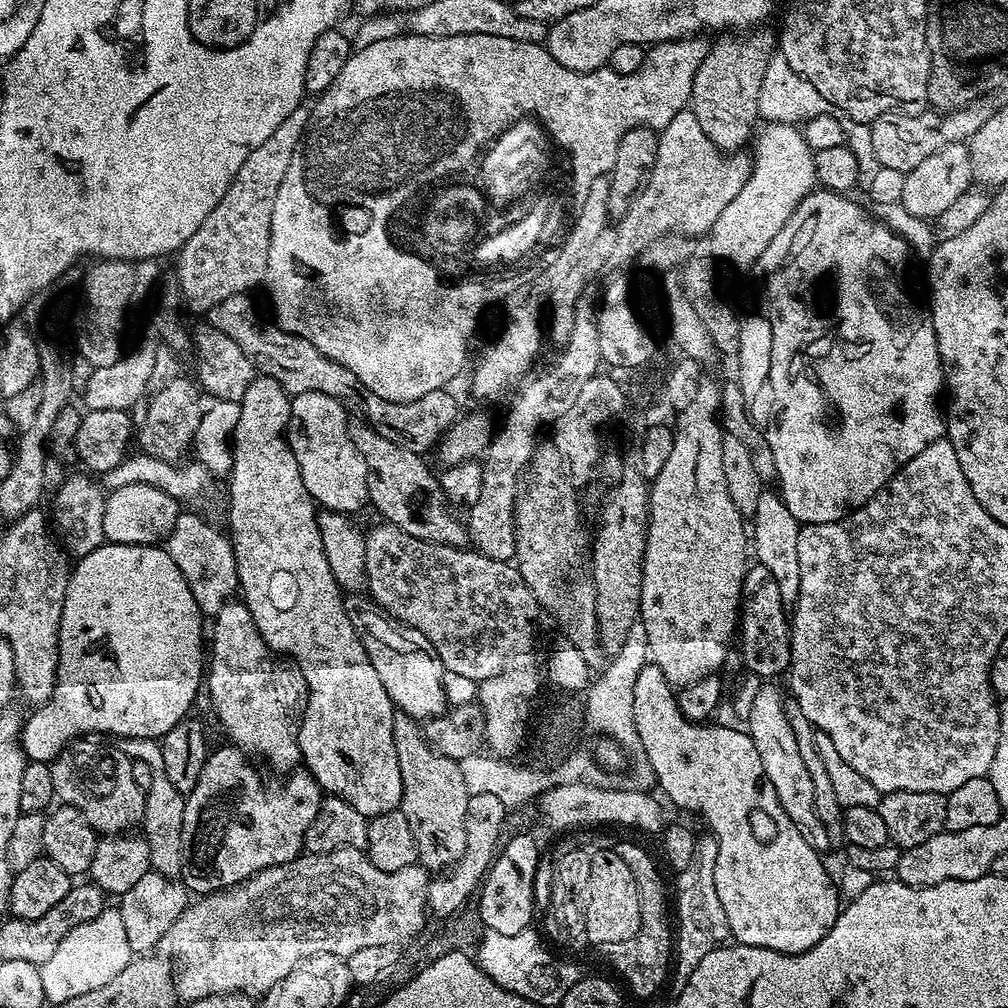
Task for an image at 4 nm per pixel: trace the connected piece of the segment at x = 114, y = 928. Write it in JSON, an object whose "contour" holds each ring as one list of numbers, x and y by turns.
{"contour":[[105,907,98,918,74,926,74,930,58,942,58,950,54,950,50,962,39,965,44,999,49,1005,58,1006,70,998,78,998,78,994,90,994,90,990,98,990,98,986,106,986,110,978,122,974,132,959,134,953,130,942,126,942,119,907]]}

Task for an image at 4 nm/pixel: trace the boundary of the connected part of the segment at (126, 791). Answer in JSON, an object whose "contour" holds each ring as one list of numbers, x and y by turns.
{"contour":[[77,738,59,752,55,760,51,761,51,776,54,778,56,800,60,804,74,806,90,822,97,834,104,836,119,836,133,831,132,828,144,819,144,798,146,793,140,789,138,782,134,782,132,761,118,746,107,748,104,744,95,744,92,738]]}

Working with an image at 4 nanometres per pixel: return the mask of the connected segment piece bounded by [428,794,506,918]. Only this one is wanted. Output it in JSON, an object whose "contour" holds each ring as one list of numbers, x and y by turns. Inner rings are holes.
{"contour":[[494,794,469,796,466,806,466,850,448,874,452,876,445,875,440,878,445,880,428,885,428,910,433,917,453,916,471,901,468,900,471,896,473,899,477,895,484,877,488,875,488,869,492,866,492,861,498,855,498,845,501,843,500,831,504,828,504,815,506,815,505,806,501,800,494,798]]}

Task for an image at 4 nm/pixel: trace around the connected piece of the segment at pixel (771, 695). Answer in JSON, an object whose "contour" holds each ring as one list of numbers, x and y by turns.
{"contour":[[761,686,753,696,746,719,746,731,758,749,758,758,762,758,762,770,774,786,774,794,778,794,778,802,782,802,782,810,786,810,786,818,798,826,798,834,810,842,817,850,824,850,830,844,826,828,814,810,814,782,810,782,810,770,806,770,806,762,802,762,802,754,798,754,798,741,790,730,790,722,784,713,785,697,780,696,776,688]]}

